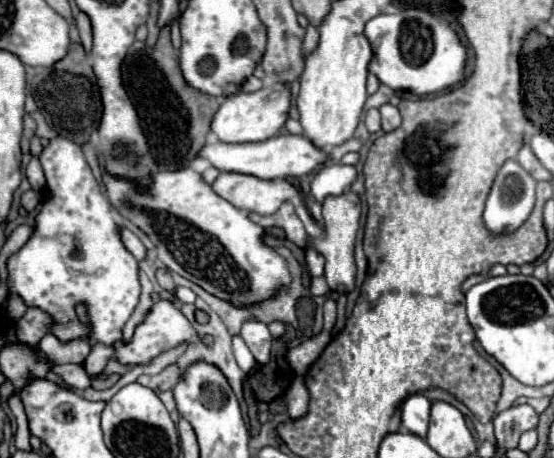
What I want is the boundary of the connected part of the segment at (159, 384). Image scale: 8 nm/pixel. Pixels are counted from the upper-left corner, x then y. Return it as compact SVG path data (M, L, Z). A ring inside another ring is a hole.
M171 364L171 366L167 366L163 372L159 372L155 376L139 376L137 382L151 388L151 390L169 390L169 388L173 388L177 384L179 378L181 378L181 370L175 364Z

